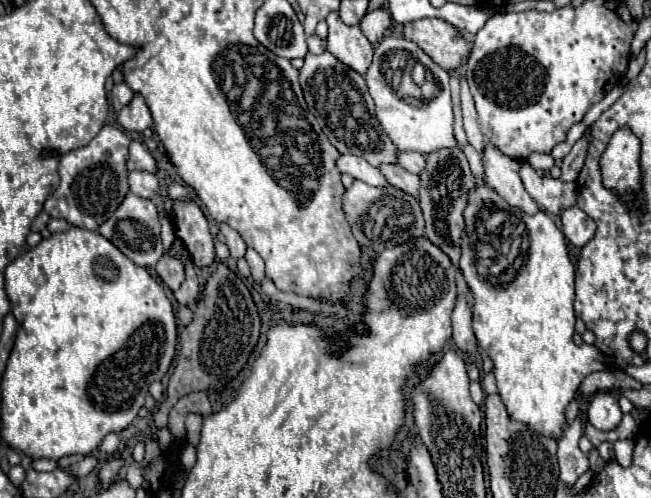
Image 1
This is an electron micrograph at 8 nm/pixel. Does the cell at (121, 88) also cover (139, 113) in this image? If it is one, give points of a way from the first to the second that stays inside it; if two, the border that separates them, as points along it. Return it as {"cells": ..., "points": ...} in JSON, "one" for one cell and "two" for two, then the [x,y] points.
{"cells":"two","points":[[115,115],[117,115],[126,105],[128,105],[128,103],[132,100],[134,93]]}

